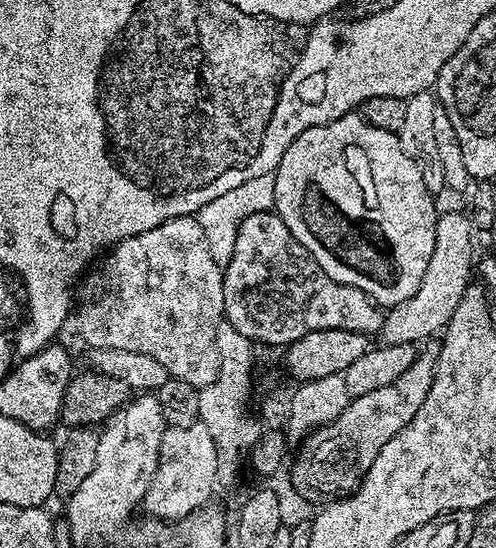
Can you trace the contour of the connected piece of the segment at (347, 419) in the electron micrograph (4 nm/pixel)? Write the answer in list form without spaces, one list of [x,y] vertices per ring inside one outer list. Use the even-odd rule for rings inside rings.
[[[427,342],[415,354],[412,365],[408,365],[408,369],[404,369],[404,373],[400,373],[396,381],[391,381],[389,385],[383,385],[380,389],[372,389],[372,393],[353,396],[335,420],[326,427],[319,427],[302,440],[297,448],[298,456],[294,459],[294,472],[290,475],[290,483],[300,498],[307,499],[310,503],[316,502],[317,499],[333,501],[349,495],[362,484],[363,477],[372,465],[372,461],[376,459],[376,453],[380,453],[380,449],[384,449],[384,445],[388,445],[388,441],[392,441],[392,437],[396,437],[396,433],[400,433],[400,429],[404,429],[404,425],[408,425],[408,421],[416,417],[420,405],[424,405],[424,397],[428,397],[428,389],[432,389],[436,373],[438,349],[437,342]]]

